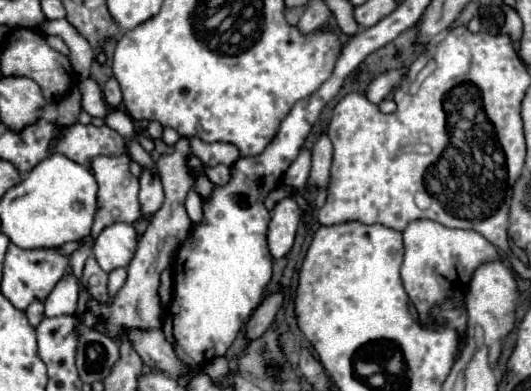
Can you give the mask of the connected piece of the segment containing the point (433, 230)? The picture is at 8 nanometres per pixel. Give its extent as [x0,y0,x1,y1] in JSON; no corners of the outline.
[401,220,499,322]

